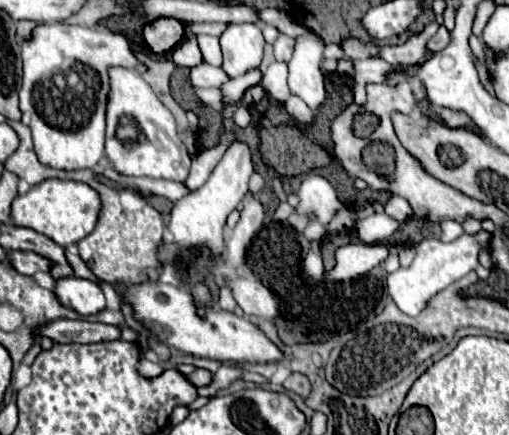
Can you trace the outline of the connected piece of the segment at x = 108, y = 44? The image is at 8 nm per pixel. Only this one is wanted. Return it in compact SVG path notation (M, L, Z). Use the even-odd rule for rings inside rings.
M39 24L31 38L21 44L23 50L23 86L19 90L21 112L29 116L35 152L39 160L53 168L77 170L93 168L105 154L105 104L107 104L107 68L125 66L137 72L145 68L131 54L125 36L99 28L75 24ZM77 72L77 88L71 88L67 74Z

